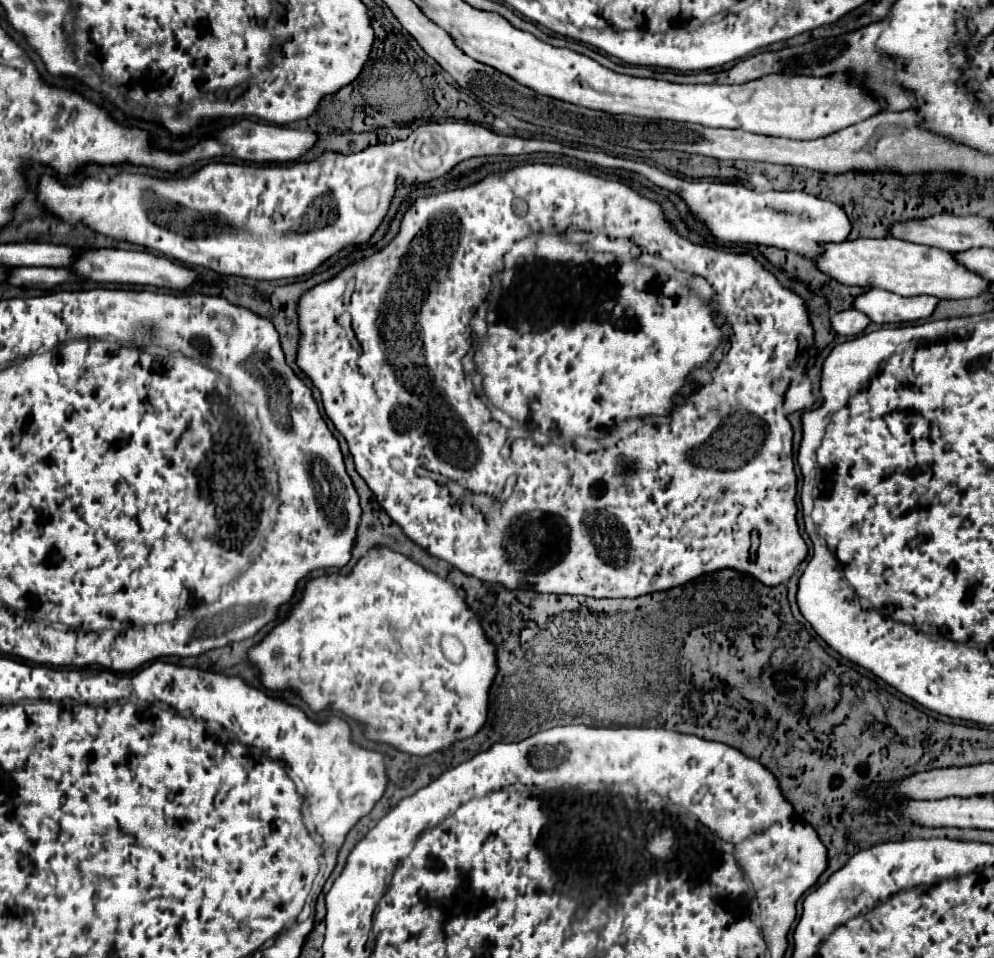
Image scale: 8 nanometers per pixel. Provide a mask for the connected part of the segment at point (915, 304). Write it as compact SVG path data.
M870 289L856 297L854 309L866 313L874 323L910 323L928 319L938 305L938 297L902 297L882 289Z

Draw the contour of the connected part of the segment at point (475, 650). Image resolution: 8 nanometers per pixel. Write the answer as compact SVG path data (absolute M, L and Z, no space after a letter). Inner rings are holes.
M370 549L366 557L362 557L354 571L350 575L326 575L320 579L312 579L308 581L306 589L304 589L304 597L302 601L292 609L290 617L286 621L282 621L280 625L276 625L268 637L258 643L256 647L250 649L248 653L250 661L262 671L262 683L268 689L296 689L302 699L314 709L314 711L322 711L324 707L332 707L336 711L342 711L346 715L350 715L356 721L362 721L366 725L368 737L374 741L386 741L392 743L394 747L398 747L400 751L406 751L410 755L430 755L434 751L442 751L446 747L450 747L450 743L454 743L456 739L466 739L472 737L486 721L486 711L488 711L488 689L492 685L492 679L496 675L496 649L494 645L486 639L478 619L474 617L474 613L466 607L464 599L458 595L456 587L450 585L448 581L444 581L442 577L422 569L420 565L416 565L414 561L410 561L408 557L394 553L390 549ZM452 635L456 639L462 641L464 645L464 659L460 663L452 663L444 657L442 653L442 637Z

